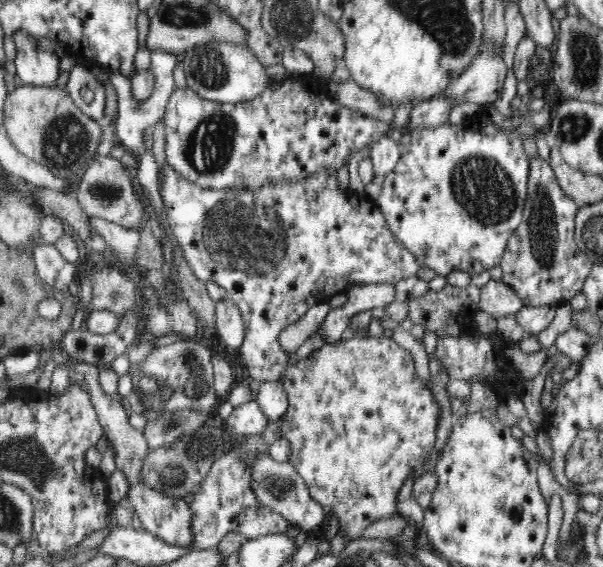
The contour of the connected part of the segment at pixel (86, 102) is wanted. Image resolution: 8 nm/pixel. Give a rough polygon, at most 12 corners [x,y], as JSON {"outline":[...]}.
{"outline":[[90,64],[69,71],[65,90],[82,113],[102,122],[104,85]]}

